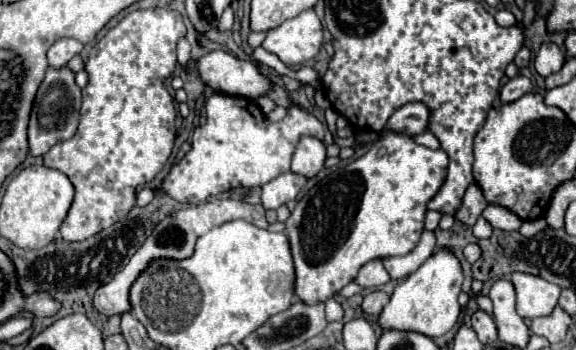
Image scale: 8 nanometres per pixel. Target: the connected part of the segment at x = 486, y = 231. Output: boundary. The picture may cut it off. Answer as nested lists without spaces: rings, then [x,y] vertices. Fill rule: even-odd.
[[[479,216],[477,222],[475,222],[475,226],[473,226],[473,234],[475,234],[477,238],[487,238],[487,236],[491,236],[491,232],[493,232],[491,224],[489,224],[483,216]]]

